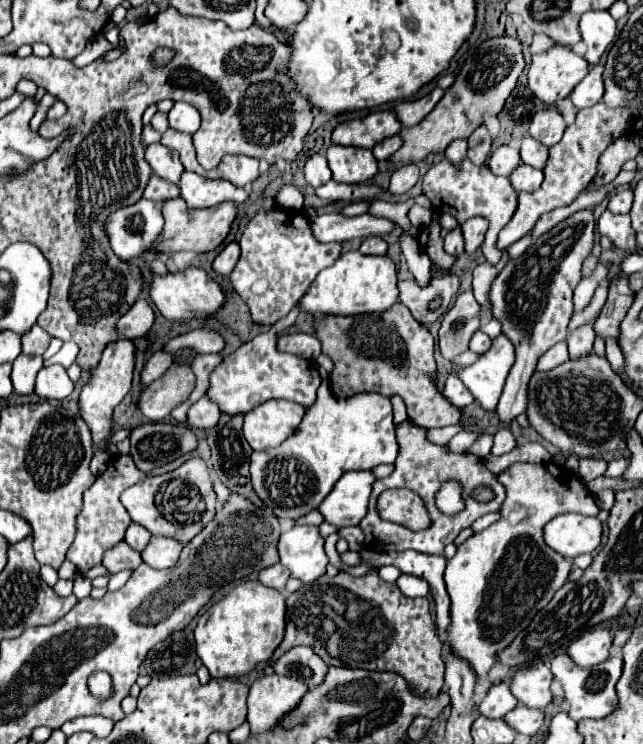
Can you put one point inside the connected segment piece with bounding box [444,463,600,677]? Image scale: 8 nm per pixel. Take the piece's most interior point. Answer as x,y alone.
500,578

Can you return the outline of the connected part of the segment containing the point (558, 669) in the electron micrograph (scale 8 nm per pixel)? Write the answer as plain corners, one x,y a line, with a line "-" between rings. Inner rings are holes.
562,653
562,655
556,655
552,659
552,673
556,677
556,681
560,681
562,689
564,689
564,697
570,705
568,709
568,715
576,721
580,719
598,719
598,717
606,717
608,713
614,711
616,707
616,681
622,673
622,659
620,657
610,657
606,659
604,663
598,663
598,667
578,667
576,663
572,663
570,655
-
588,677
596,677
596,685
592,687
586,687
586,679

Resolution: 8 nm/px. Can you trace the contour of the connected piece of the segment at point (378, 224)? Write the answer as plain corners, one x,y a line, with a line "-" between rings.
330,213
330,215
318,215
310,221
314,237
322,243
344,243
348,239
356,237
370,237
370,235
384,235
392,231
392,221
372,217
368,213
358,215
358,217
344,217
340,213

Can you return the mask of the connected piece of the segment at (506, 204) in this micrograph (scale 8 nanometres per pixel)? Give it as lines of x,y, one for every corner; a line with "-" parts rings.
442,159
438,165
434,165
422,179
424,195
432,201
432,207
436,213
450,213
458,219
458,223
464,223
470,217
484,217
488,221
486,241
482,245
482,253
490,265
498,265
502,259
502,253
496,249
496,237
500,229
510,221
510,217
516,211
516,191
510,185
508,177
496,177
488,165
472,165
468,159
462,161
460,167
452,167
446,159

